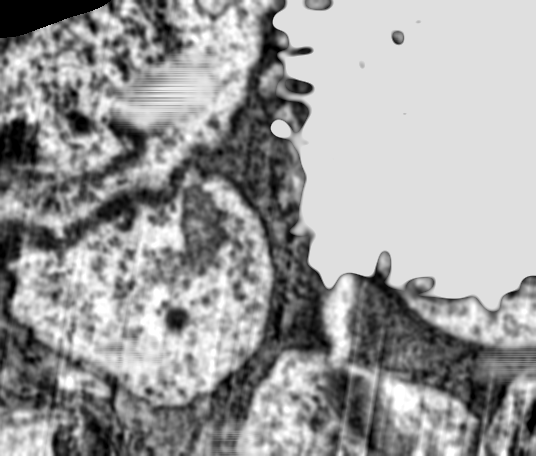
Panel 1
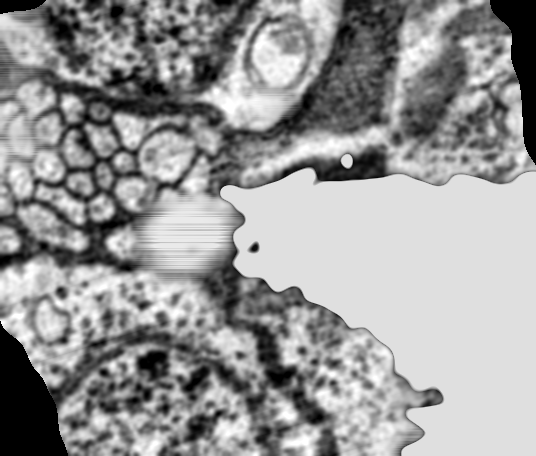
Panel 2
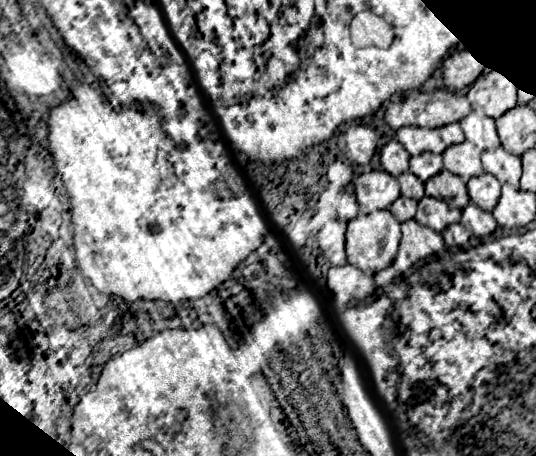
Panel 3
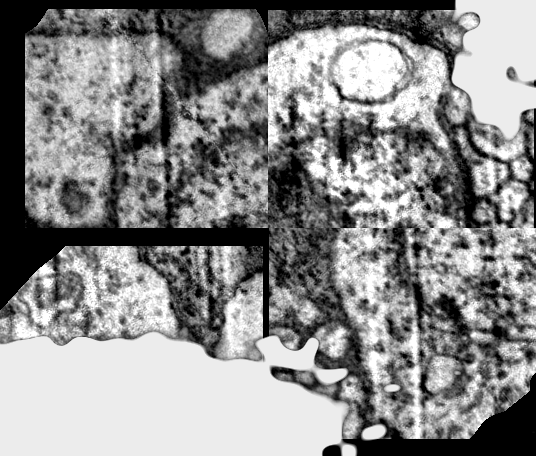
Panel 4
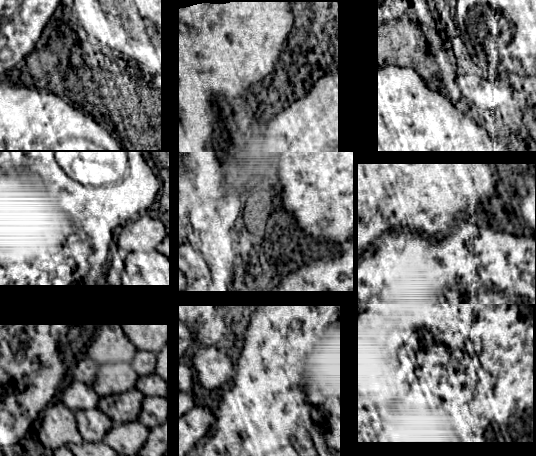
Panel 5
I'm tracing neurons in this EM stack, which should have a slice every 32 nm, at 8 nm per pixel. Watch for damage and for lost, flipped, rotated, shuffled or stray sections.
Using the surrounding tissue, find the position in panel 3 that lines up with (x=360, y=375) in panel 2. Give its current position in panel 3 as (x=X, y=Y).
(x=122, y=158)

